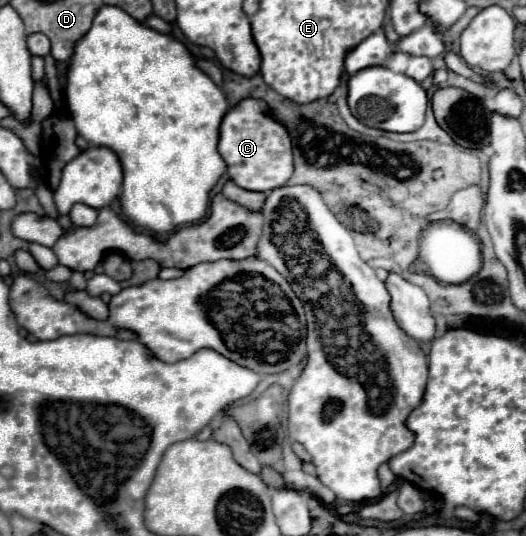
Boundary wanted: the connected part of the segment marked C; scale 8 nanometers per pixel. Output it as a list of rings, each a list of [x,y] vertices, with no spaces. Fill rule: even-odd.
[[[244,99],[226,113],[220,125],[218,151],[228,165],[228,177],[248,191],[272,191],[292,177],[292,143],[288,131],[266,115],[268,107],[258,99]]]

